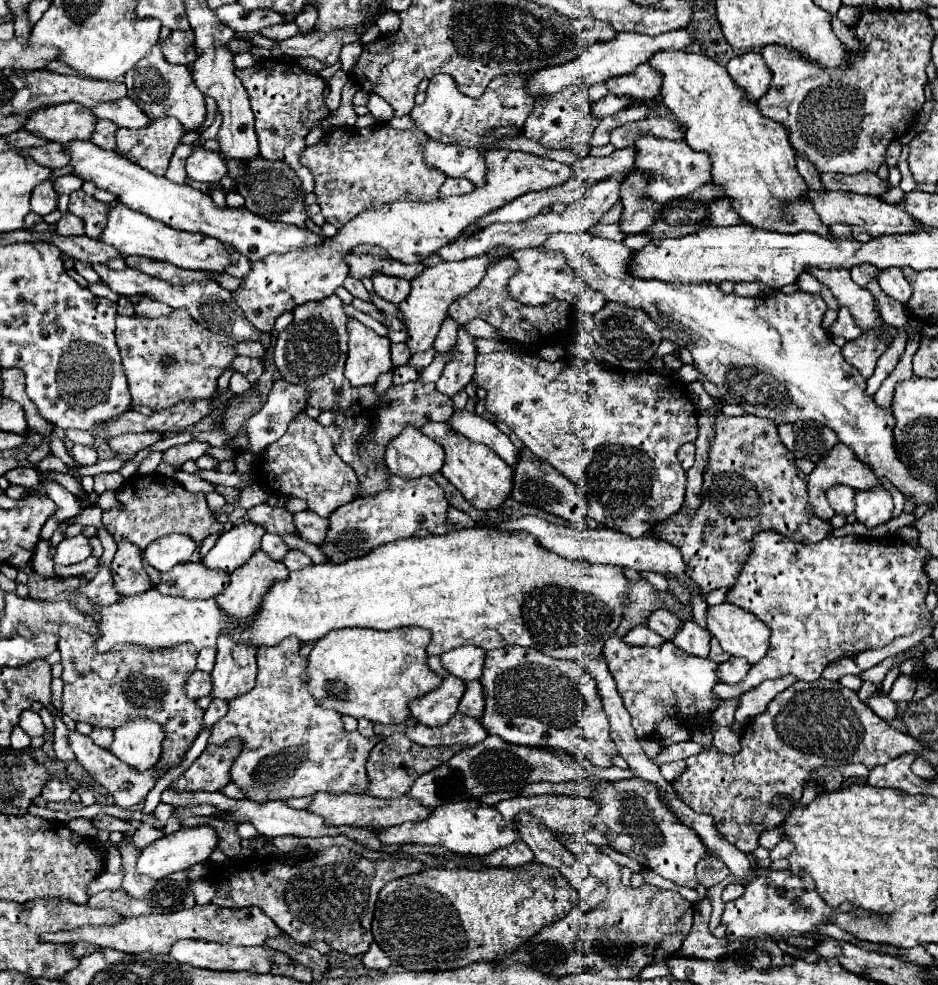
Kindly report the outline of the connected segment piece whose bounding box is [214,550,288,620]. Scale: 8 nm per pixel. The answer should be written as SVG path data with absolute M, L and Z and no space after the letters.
M260 550L242 566L230 574L228 588L214 600L226 616L234 616L234 620L250 620L254 612L258 612L258 604L262 604L262 596L266 596L266 588L278 580L286 580L288 570L282 562L274 562L268 554Z

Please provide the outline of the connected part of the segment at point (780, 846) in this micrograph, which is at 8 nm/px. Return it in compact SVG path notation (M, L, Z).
M780 840L780 842L770 850L770 858L772 858L772 860L786 858L786 856L790 856L790 852L794 852L794 844L790 844L788 840Z

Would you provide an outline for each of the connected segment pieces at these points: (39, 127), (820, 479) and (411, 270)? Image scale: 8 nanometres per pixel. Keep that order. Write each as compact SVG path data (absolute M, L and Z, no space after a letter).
M68 102L40 108L28 118L24 128L40 138L70 144L70 140L90 140L94 124L96 116L92 114L92 110Z
M836 444L830 452L826 452L826 456L822 456L822 460L816 462L814 470L808 474L808 500L812 504L810 512L822 520L830 520L834 516L826 502L826 490L834 484L846 484L854 490L864 490L876 486L878 478L866 464L852 456L850 448Z
M350 254L346 256L346 264L352 268L348 276L356 280L364 278L374 278L376 274L386 274L386 276L396 276L412 282L418 274L424 272L424 264L402 264L396 260L390 260L390 256L362 256L362 254Z

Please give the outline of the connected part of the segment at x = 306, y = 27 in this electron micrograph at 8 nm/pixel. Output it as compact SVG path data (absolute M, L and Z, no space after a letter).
M310 4L310 8L306 8L306 12L300 12L300 16L296 16L296 24L302 28L302 32L310 32L316 24L314 20L314 6Z

